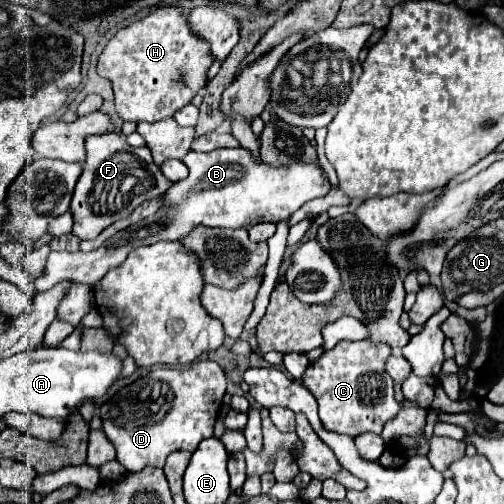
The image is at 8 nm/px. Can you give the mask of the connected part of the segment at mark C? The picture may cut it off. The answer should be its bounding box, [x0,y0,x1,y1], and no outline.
[303,341,401,437]

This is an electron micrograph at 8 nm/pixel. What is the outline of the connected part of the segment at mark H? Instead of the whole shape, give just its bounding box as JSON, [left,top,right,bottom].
[97,5,211,123]

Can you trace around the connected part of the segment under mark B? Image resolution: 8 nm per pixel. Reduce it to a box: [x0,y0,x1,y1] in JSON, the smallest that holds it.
[35,147,331,291]

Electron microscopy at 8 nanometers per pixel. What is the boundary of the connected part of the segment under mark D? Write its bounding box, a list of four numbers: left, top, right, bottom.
[101,361,225,471]

